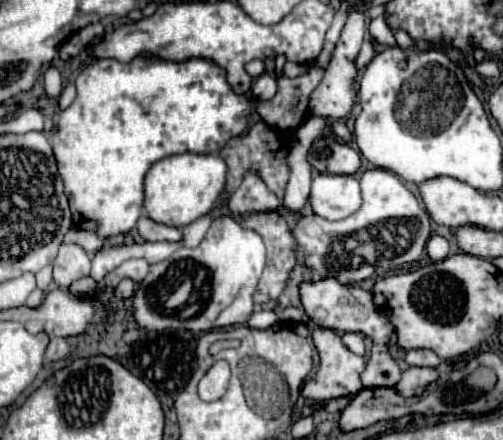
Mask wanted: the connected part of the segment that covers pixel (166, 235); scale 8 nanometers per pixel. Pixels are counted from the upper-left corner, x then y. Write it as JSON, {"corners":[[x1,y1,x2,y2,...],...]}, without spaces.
{"corners":[[146,216,138,222,138,234,144,240,150,240,150,242,180,242,182,240,182,230,180,228,172,228,172,226,166,226,166,224,156,224]]}

